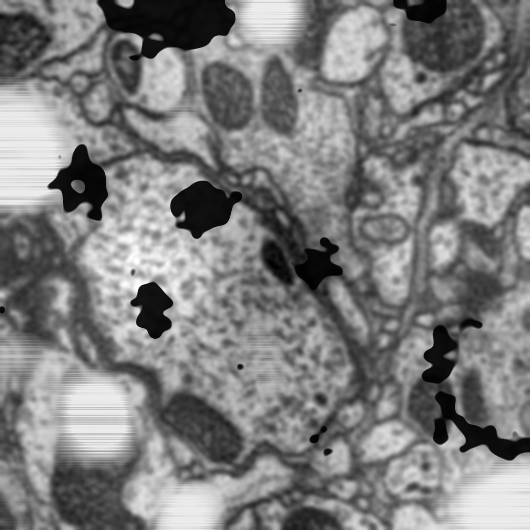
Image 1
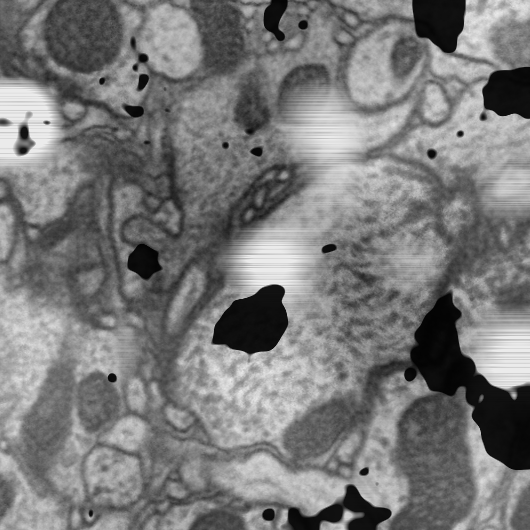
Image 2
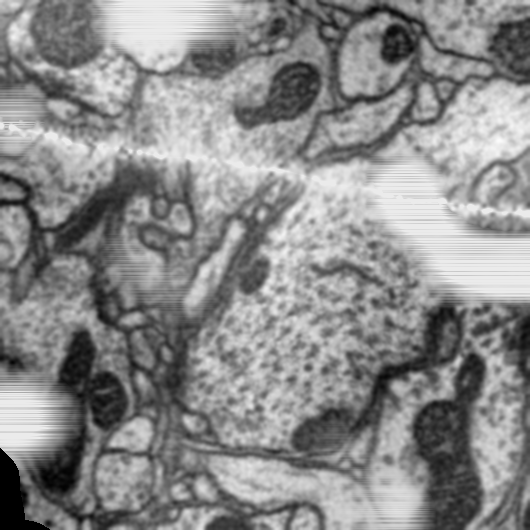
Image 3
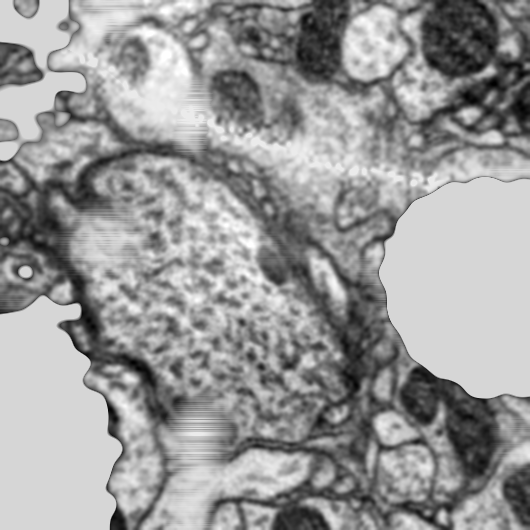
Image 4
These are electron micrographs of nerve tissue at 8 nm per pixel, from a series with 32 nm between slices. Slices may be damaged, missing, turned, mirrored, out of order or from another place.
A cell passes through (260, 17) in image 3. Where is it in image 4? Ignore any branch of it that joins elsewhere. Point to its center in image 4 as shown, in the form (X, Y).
(272, 20)

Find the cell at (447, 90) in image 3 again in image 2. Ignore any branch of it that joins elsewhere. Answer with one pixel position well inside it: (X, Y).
(453, 87)

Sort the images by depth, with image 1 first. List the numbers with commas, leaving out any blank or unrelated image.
1, 2, 4, 3

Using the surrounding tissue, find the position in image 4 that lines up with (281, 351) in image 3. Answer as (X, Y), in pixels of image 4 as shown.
(248, 343)

